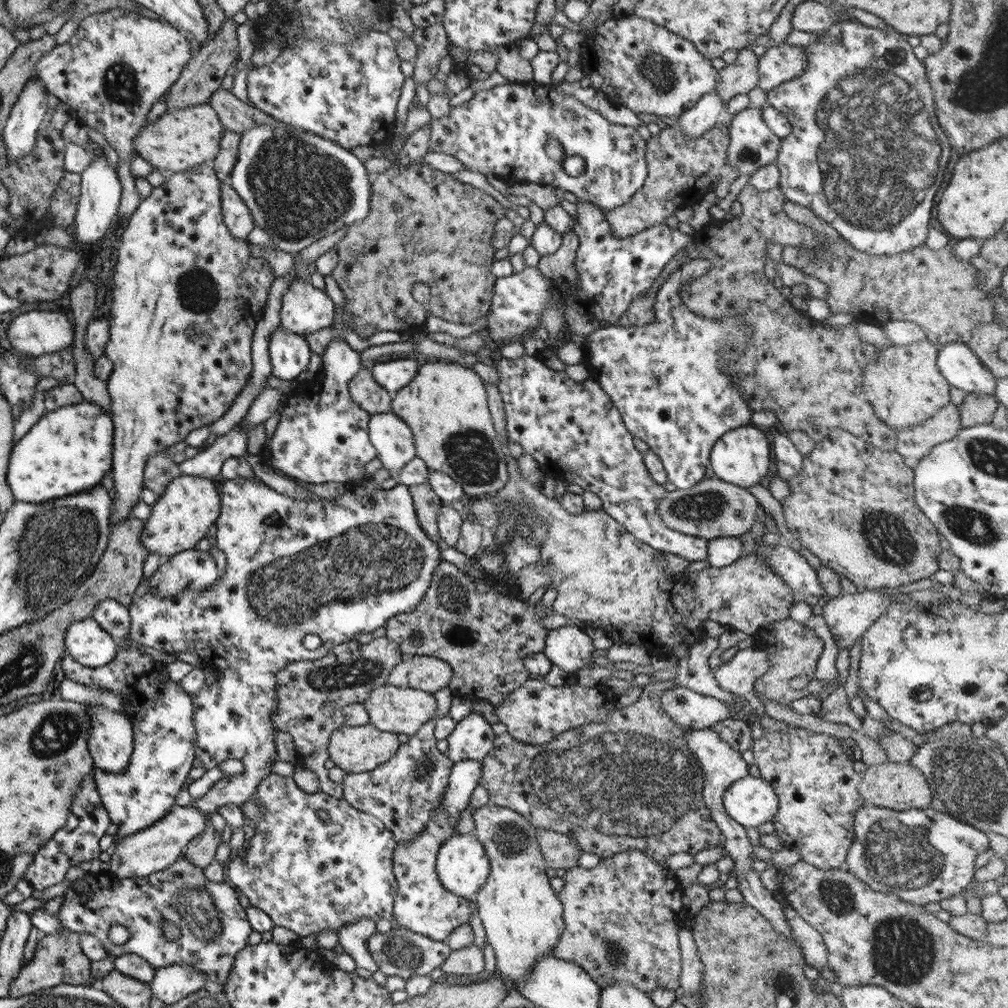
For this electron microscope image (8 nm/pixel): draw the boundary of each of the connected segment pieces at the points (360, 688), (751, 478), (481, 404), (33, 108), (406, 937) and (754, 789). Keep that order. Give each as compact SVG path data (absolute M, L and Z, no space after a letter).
M373 638L371 641L361 644L351 640L329 649L321 658L312 661L293 661L276 673L277 707L273 709L273 726L277 731L287 732L293 739L293 746L298 762L316 774L319 788L325 794L342 798L342 788L327 777L327 769L323 767L328 759L327 744L330 734L344 724L342 710L347 704L363 703L369 696L369 691L387 682L389 672L401 661L401 654L397 644L393 644L387 638Z
M751 424L733 428L725 432L711 447L708 468L718 480L734 484L744 489L760 482L769 468L769 444L762 430Z
M440 361L425 362L421 366L417 366L417 374L413 376L413 380L409 384L393 393L390 400L390 412L395 414L409 429L413 436L413 443L415 443L415 457L419 458L424 466L431 471L438 471L447 475L451 480L454 480L461 486L467 500L476 499L480 497L487 497L495 494L497 490L505 486L507 482L508 473L506 472L507 454L503 448L500 438L493 427L491 416L487 409L485 388L483 388L482 380L475 374L472 368L462 367L455 361Z
M41 81L25 82L1 131L7 162L19 160L33 148L37 129L43 123L45 110L52 102L51 95Z
M389 929L384 934L378 934L374 930L374 934L367 940L367 949L379 972L385 977L399 976L405 981L410 976L428 975L434 968L440 966L451 952L445 941L432 940L407 929Z
M753 773L734 780L723 792L721 802L727 815L746 830L771 821L778 807L769 783Z

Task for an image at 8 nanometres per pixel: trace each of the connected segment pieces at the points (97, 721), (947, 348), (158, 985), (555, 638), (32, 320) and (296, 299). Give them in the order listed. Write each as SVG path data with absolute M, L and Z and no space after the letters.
M81 702L83 707L87 709L87 720L89 722L89 734L87 734L87 750L92 756L92 766L105 770L105 772L125 772L127 764L129 764L129 756L131 756L131 750L133 750L133 731L131 730L131 723L125 718L125 714L113 712L101 704L85 704Z
M947 342L939 346L935 364L950 387L959 388L965 395L994 396L997 378L983 367L966 343Z
M171 964L154 969L153 979L148 982L151 997L162 1006L175 1004L181 998L205 986L205 976L187 964Z
M563 625L551 629L545 636L543 654L551 661L551 664L557 666L568 675L576 675L579 670L587 670L594 666L593 663L593 643L589 636L585 635L581 626Z
M25 311L8 325L6 338L13 349L37 358L49 352L69 349L73 342L73 325L58 311Z
M298 277L282 294L278 328L303 337L323 328L331 329L334 316L329 296Z

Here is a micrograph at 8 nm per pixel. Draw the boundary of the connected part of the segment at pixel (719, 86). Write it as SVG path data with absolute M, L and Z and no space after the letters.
M740 49L737 58L730 65L718 70L719 79L710 92L715 92L725 105L735 94L746 94L757 86L757 60L751 49Z

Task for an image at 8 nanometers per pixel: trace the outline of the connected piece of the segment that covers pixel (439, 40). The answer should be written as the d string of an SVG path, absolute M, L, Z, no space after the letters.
M440 23L425 28L416 27L412 32L412 41L417 54L411 78L415 84L426 83L429 79L434 79L433 74L439 68L439 60L448 54L444 28Z

